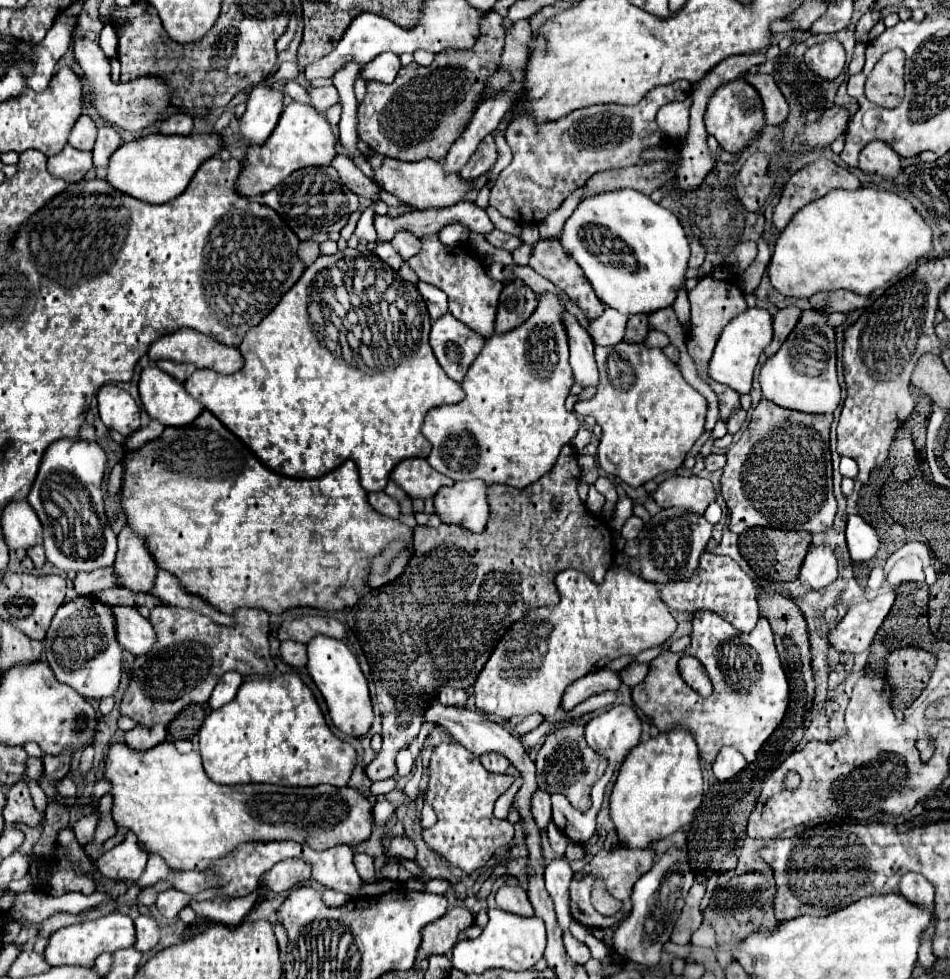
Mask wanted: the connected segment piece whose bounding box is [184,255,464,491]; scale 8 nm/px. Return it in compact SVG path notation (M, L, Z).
M324 255L316 263L312 263L298 279L298 285L294 285L294 289L290 289L290 293L286 293L286 297L282 297L282 301L274 307L274 313L270 313L270 317L262 319L260 325L246 333L244 341L240 343L240 353L246 361L242 371L234 375L220 375L212 369L198 369L190 375L184 387L194 399L198 399L206 409L210 409L236 437L240 437L274 473L294 479L314 479L322 477L330 469L336 469L350 459L358 467L360 483L364 489L384 491L390 471L400 461L410 457L428 457L432 445L420 433L426 411L436 405L460 403L464 399L464 391L442 371L440 363L432 353L432 347L428 343L430 317L420 297L414 295L414 285L408 285L408 289L410 303L416 313L404 315L404 323L412 325L410 329L406 325L400 335L400 353L380 355L380 369L372 371L358 369L354 365L348 365L344 359L334 357L318 341L308 319L308 287L312 285L314 277L328 267L326 257L330 255Z

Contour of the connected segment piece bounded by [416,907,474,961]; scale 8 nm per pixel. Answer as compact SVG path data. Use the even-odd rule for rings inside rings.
M454 907L438 921L428 923L422 929L422 945L418 949L416 961L422 961L434 953L444 955L452 951L458 941L458 935L470 925L474 925L474 913L464 907Z

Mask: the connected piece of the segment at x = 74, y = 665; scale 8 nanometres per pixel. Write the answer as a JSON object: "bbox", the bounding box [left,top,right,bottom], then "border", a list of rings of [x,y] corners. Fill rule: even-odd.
{"bbox":[44,597,122,699],"border":[[[76,597],[62,605],[44,639],[46,663],[60,683],[70,685],[86,699],[102,699],[116,693],[122,675],[122,651],[114,633],[110,605],[90,597]]]}

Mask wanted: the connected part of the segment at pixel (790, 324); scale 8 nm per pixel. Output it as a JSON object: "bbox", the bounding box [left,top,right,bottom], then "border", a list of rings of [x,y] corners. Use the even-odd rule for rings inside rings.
{"bbox":[766,305,802,357],"border":[[[790,305],[790,307],[786,307],[786,309],[780,309],[780,311],[776,313],[776,317],[774,317],[774,339],[772,339],[772,343],[766,347],[766,355],[768,355],[768,357],[774,355],[774,353],[782,347],[782,343],[786,341],[786,337],[790,335],[790,331],[796,327],[800,315],[802,315],[802,311],[800,311],[798,307],[794,307],[794,305]]]}

